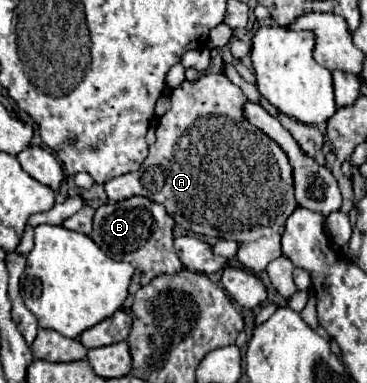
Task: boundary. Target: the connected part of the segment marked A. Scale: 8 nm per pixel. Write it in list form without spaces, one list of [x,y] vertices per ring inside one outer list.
[[[202,73],[196,81],[184,81],[170,93],[170,109],[158,119],[156,143],[150,145],[150,153],[142,167],[134,173],[110,179],[104,183],[110,203],[142,195],[166,207],[174,221],[202,237],[220,237],[240,241],[238,263],[260,273],[270,261],[282,255],[280,237],[286,219],[298,207],[294,199],[292,167],[284,151],[262,131],[252,127],[242,107],[248,103],[246,95],[224,73]]]

